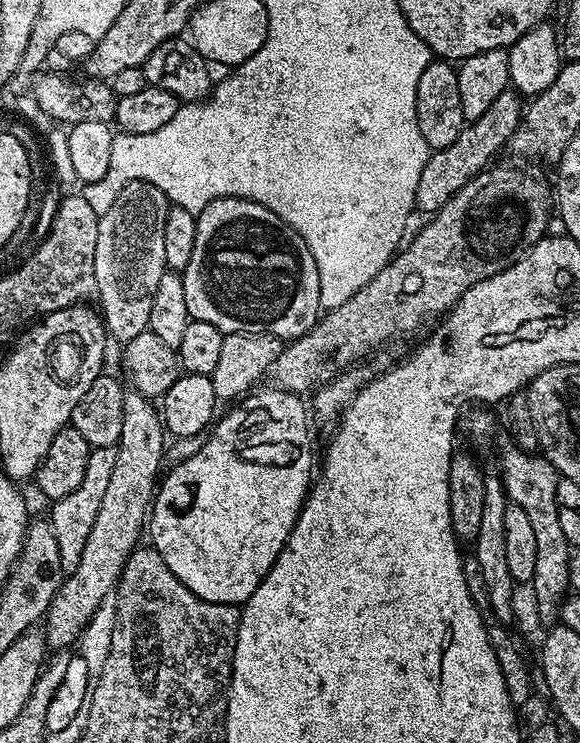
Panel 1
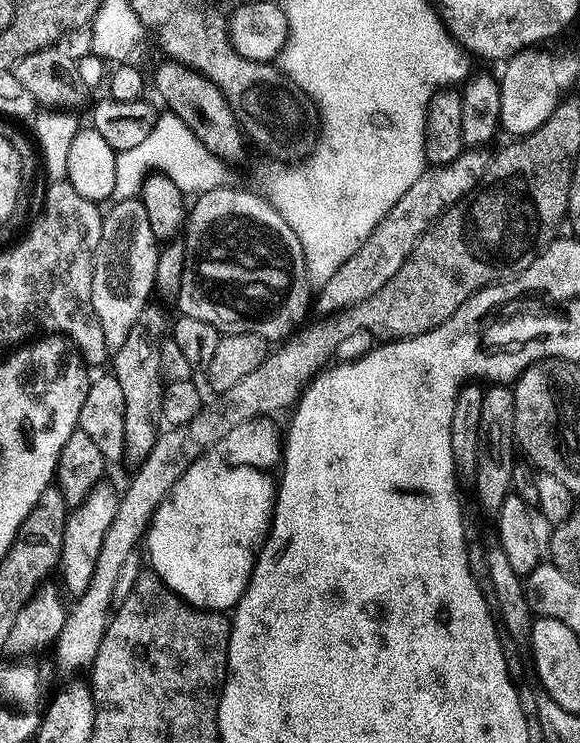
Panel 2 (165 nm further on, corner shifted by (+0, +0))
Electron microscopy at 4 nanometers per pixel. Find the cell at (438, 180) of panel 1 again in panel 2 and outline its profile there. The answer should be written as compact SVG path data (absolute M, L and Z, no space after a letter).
M464 150L450 163L437 167L436 172L429 171L421 176L402 198L393 206L384 218L375 226L373 233L362 242L355 254L346 258L334 274L319 289L320 297L315 297L314 308L320 312L343 313L356 304L361 304L366 298L378 294L398 270L406 262L406 258L416 248L417 242L424 236L425 232L448 211L453 208L463 196L468 196L476 189L476 184L482 178L482 174L488 168L489 153L484 150Z

